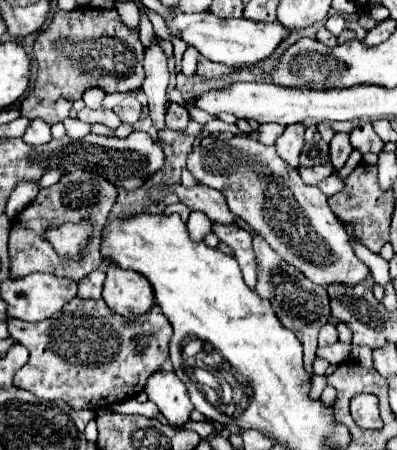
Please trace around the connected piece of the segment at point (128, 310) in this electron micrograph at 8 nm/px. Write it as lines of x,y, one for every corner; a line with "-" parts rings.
109,265
103,287
103,299
111,311
131,319
145,315
151,309
153,291
143,275

